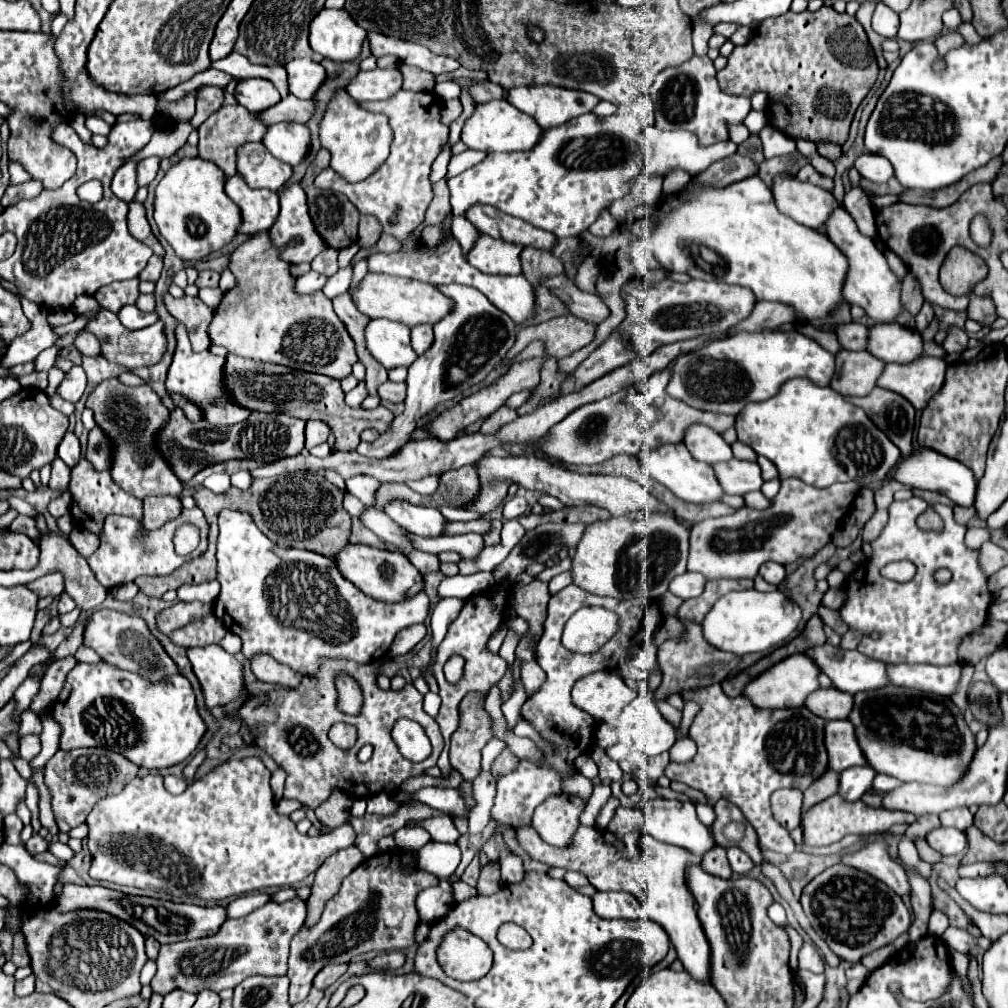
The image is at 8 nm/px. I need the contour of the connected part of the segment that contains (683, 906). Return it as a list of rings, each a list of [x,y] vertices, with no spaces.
[[[645,833],[641,837],[641,863],[645,865],[647,877],[647,897],[641,901],[643,913],[665,929],[685,971],[697,981],[711,983],[711,945],[697,917],[693,895],[685,889],[685,865],[699,865],[701,857],[693,857],[685,849],[661,843]]]

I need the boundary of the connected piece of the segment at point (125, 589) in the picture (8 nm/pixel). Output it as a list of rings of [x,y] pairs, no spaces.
[[[134,582],[118,585],[117,587],[111,589],[114,598],[120,601],[131,602],[135,595],[138,593],[139,588]]]

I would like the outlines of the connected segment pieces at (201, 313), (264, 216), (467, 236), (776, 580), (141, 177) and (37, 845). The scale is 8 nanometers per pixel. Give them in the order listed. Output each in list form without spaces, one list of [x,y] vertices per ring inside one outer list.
[[[165,295],[165,305],[169,313],[187,327],[189,339],[193,343],[193,351],[205,351],[209,347],[207,327],[213,317],[213,311],[199,297],[175,299],[171,295]]]
[[[241,175],[225,181],[225,193],[237,203],[243,213],[239,233],[255,235],[271,229],[279,215],[279,195],[269,189],[251,189]]]
[[[453,217],[451,231],[461,244],[464,256],[467,256],[468,252],[473,248],[475,241],[479,239],[479,231],[465,217]]]
[[[765,563],[761,565],[759,575],[771,585],[779,585],[785,579],[785,567],[781,563]]]
[[[149,157],[137,163],[137,183],[139,185],[149,185],[159,169],[159,159],[157,157]]]
[[[33,835],[29,841],[27,841],[27,851],[33,855],[33,851],[35,853],[43,853],[43,851],[47,851],[47,847],[49,847],[49,843],[47,843],[47,839],[43,839],[41,835]]]

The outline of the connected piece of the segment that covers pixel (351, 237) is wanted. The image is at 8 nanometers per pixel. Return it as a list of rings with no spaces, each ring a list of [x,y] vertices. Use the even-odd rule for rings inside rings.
[[[321,149],[315,157],[315,161],[309,165],[303,181],[301,181],[301,187],[303,191],[307,193],[307,203],[309,203],[309,215],[315,223],[315,229],[317,233],[321,233],[321,237],[325,239],[325,243],[329,247],[335,247],[335,249],[343,249],[343,247],[349,247],[357,241],[357,225],[359,225],[359,213],[357,209],[353,209],[353,203],[343,195],[343,193],[335,193],[335,191],[321,191],[313,185],[313,179],[325,169],[329,167],[329,161],[331,161],[331,153],[327,153],[325,149]]]

